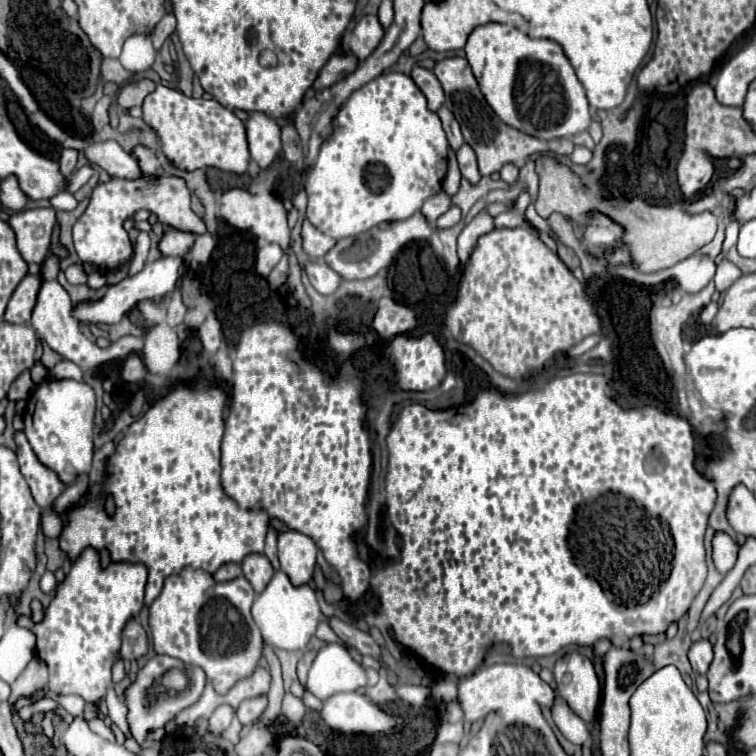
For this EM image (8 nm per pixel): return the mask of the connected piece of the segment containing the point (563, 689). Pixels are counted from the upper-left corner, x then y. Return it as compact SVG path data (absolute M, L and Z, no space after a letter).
M570 652L556 660L554 678L560 696L584 720L592 722L600 700L600 682L592 662L580 652Z

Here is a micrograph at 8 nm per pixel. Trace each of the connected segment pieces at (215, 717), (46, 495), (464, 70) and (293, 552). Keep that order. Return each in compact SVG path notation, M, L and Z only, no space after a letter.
M228 704L218 706L218 708L214 710L214 714L210 716L210 732L220 734L224 728L230 726L232 718L234 718L234 710L232 710Z
M22 430L14 432L14 442L16 442L16 454L18 454L18 464L20 472L26 478L30 492L34 496L34 502L40 508L52 508L56 498L64 492L66 484L58 478L58 474L50 468L46 468L30 448L30 442L26 440L26 434Z
M460 56L444 58L444 60L434 64L432 72L436 74L436 78L440 80L440 84L444 88L444 94L446 94L446 102L444 104L452 110L452 114L460 122L464 140L476 152L478 170L480 170L482 176L490 176L492 172L498 172L502 168L502 164L506 164L506 162L522 166L530 154L538 154L538 152L540 154L552 154L552 152L554 154L572 154L574 144L568 138L546 142L546 140L538 140L534 136L528 136L528 134L524 134L524 132L504 124L500 118L496 120L496 114L486 104L486 100L484 100L484 96L482 96L482 92L478 88L476 78L472 76L472 70L470 70L470 64L468 64L466 58L460 58Z
M296 530L278 532L278 558L280 568L294 584L306 584L316 564L316 544L310 536Z

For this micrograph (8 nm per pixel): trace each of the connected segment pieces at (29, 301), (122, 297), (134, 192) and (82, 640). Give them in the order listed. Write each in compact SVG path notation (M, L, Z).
M24 276L10 296L8 308L4 312L4 320L10 324L28 324L32 308L36 304L36 294L40 288L38 276Z
M158 258L156 262L148 262L144 270L136 276L128 276L122 282L108 286L106 294L98 300L84 300L78 302L72 308L72 316L80 324L118 324L122 316L138 302L144 298L162 298L166 292L172 292L178 280L178 268L180 268L180 258Z
M134 146L132 150L138 166L140 166L140 178L136 180L124 180L124 178L112 178L104 184L98 184L92 190L90 204L86 212L76 220L74 224L74 248L82 262L90 262L98 268L116 268L122 262L126 262L132 254L132 242L128 238L128 232L124 230L124 220L138 212L138 210L150 210L158 216L162 224L170 224L174 228L190 230L196 234L204 234L206 226L200 220L198 214L190 208L190 190L186 186L186 180L180 176L168 176L164 172L164 162L156 156L156 150L148 146Z
M86 548L72 564L66 580L56 586L44 620L34 624L30 616L18 618L20 626L26 626L36 634L36 652L50 670L48 688L52 692L76 694L86 702L98 704L112 684L110 670L120 650L122 628L126 620L138 616L144 606L146 576L144 564L110 564L102 570L100 554Z

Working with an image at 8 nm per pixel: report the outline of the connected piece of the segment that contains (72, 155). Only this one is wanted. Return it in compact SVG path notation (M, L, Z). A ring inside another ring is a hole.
M62 150L60 160L58 160L62 176L70 176L70 174L74 172L74 168L76 168L76 158L78 158L78 152L74 152L74 150Z

